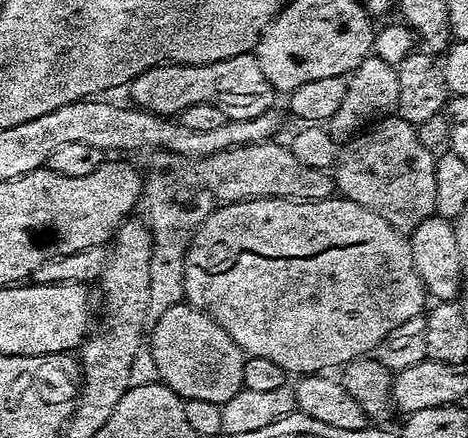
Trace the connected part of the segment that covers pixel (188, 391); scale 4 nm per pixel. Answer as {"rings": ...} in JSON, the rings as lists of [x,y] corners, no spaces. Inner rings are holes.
{"rings":[[[188,302],[171,306],[152,325],[153,345],[158,377],[182,401],[202,399],[217,405],[226,404],[243,387],[243,366],[246,355],[209,315]]]}

